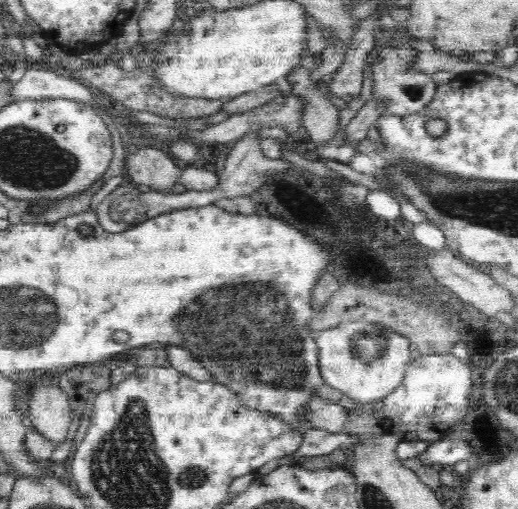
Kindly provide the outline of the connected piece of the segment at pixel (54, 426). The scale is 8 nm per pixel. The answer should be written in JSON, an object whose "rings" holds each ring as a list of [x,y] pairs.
{"rings":[[[38,383],[38,386],[32,390],[32,394],[28,398],[27,410],[32,425],[38,432],[42,433],[42,436],[54,442],[57,447],[65,442],[72,422],[72,412],[68,394],[58,384],[44,386],[43,383]]]}

